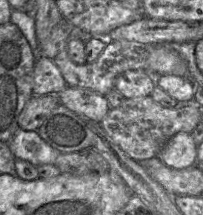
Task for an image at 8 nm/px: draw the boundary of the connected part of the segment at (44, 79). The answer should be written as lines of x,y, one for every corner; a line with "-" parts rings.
38,55
33,76
33,95
59,94
67,84
57,65
49,58

